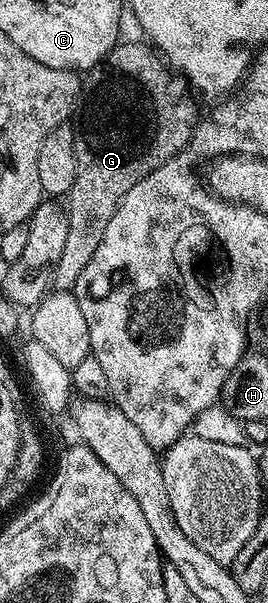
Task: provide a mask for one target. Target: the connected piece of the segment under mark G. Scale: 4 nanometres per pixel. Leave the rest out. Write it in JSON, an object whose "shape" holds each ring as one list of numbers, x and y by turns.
{"shape":[[118,42,95,67,84,73,81,80,81,91,77,93,77,102,71,117,71,127,75,138,75,182,71,186,67,197,67,239,63,241,63,255,60,256,59,262,53,271,52,287,54,289,72,290,77,285,79,274,87,267,87,262,91,262,92,256,95,255,95,249,99,247,99,241,102,240,103,234,107,230,107,222,111,222,111,214,115,214,123,194,127,194,127,190,131,190,131,186,135,186,135,182,143,182,143,178,147,178,147,174,159,170,159,166,163,166,168,160,182,155,188,149,189,139,193,136,193,129,199,111,197,112,196,106,193,105,192,98,194,99,194,97,187,91,186,81,180,75,170,71,152,47,146,46,144,43,141,44]]}

